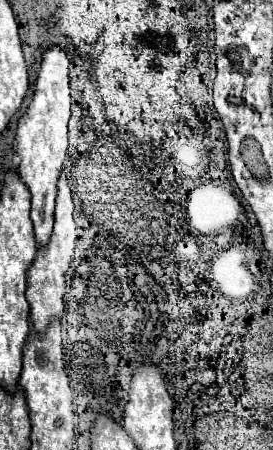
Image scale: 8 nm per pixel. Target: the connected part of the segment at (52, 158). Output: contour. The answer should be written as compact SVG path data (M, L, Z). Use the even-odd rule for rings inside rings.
M50 46L42 52L42 64L36 78L36 90L32 102L28 104L24 116L18 120L16 130L16 152L20 154L20 178L32 192L32 222L36 232L36 242L44 246L52 234L54 224L54 198L56 198L56 182L62 172L62 162L68 148L66 126L70 120L70 76L68 76L70 60L64 50L58 46Z

